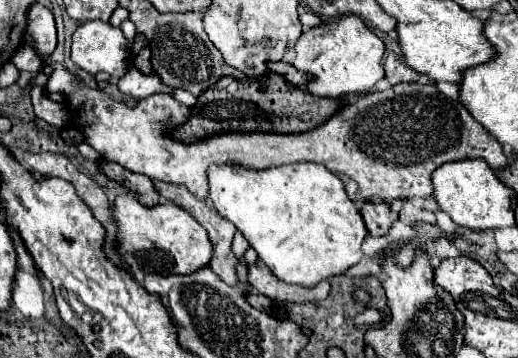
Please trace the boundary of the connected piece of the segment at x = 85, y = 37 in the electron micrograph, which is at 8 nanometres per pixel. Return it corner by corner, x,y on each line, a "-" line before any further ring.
86,21
72,35
72,61
90,75
108,73
122,77
128,71
130,41
118,27
102,21

